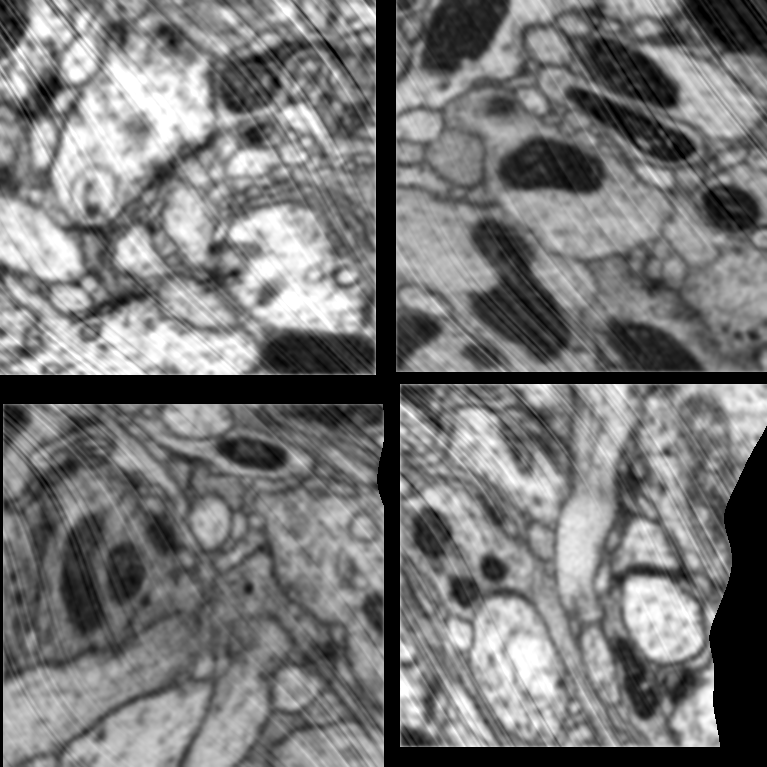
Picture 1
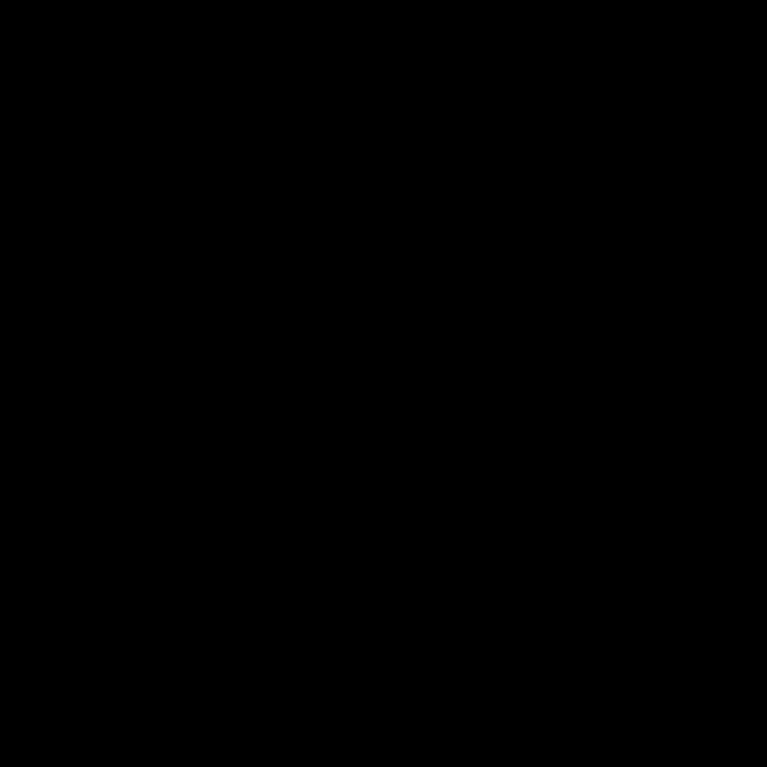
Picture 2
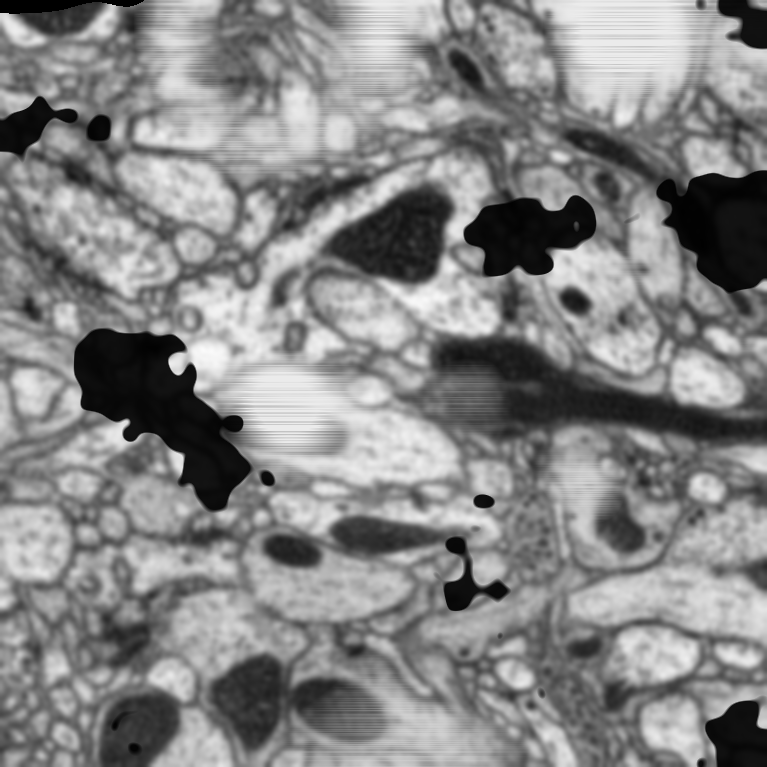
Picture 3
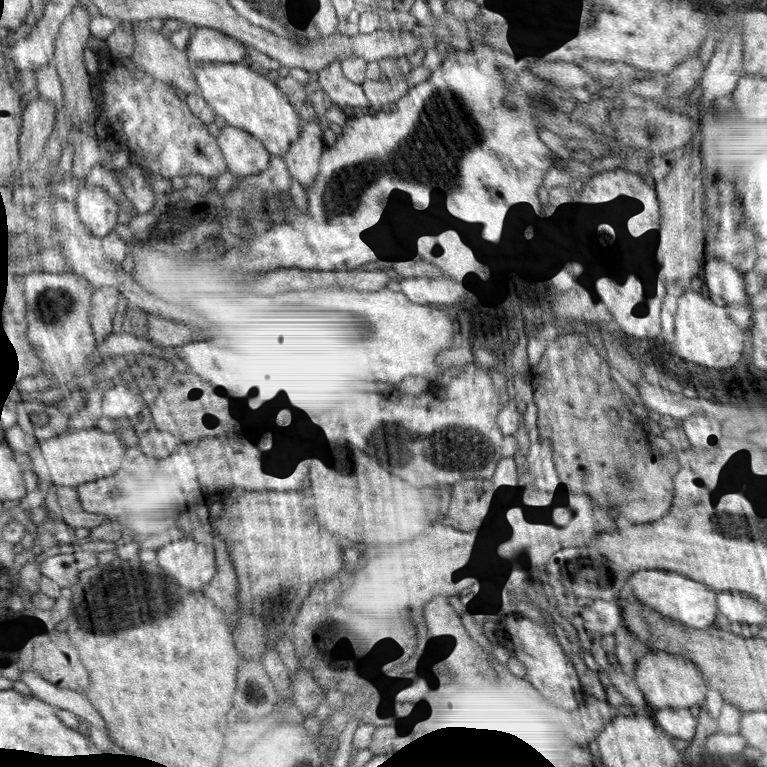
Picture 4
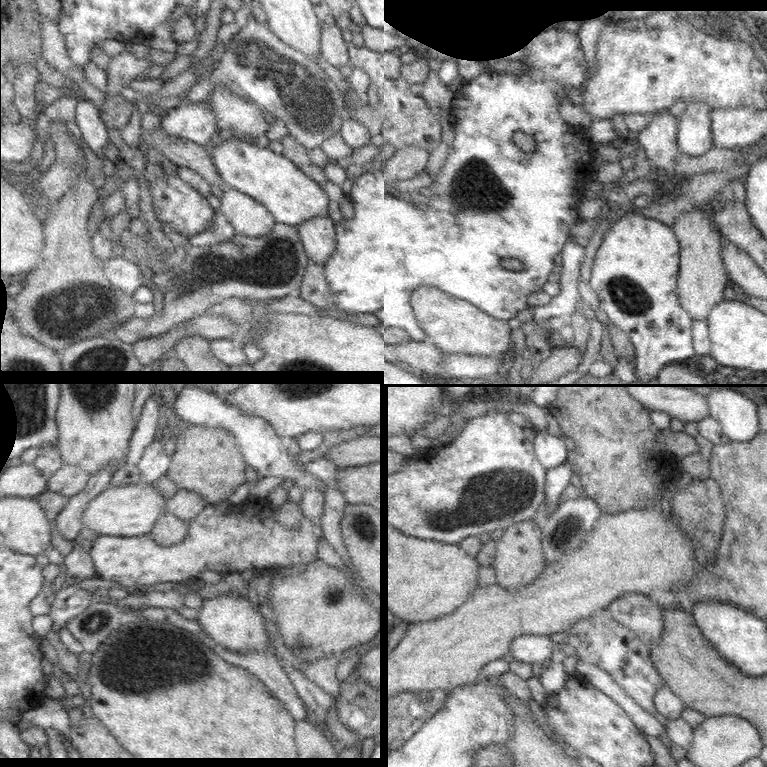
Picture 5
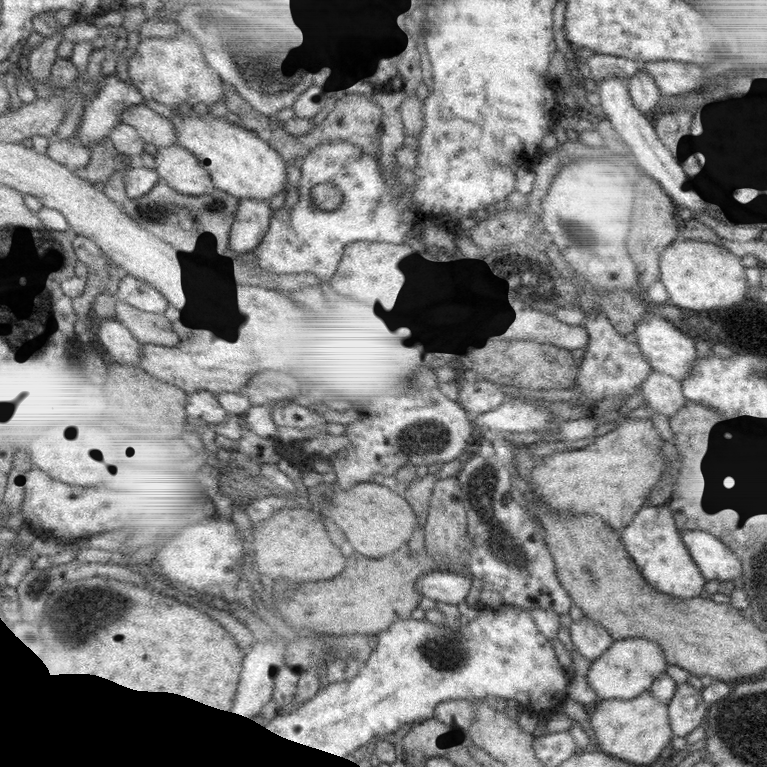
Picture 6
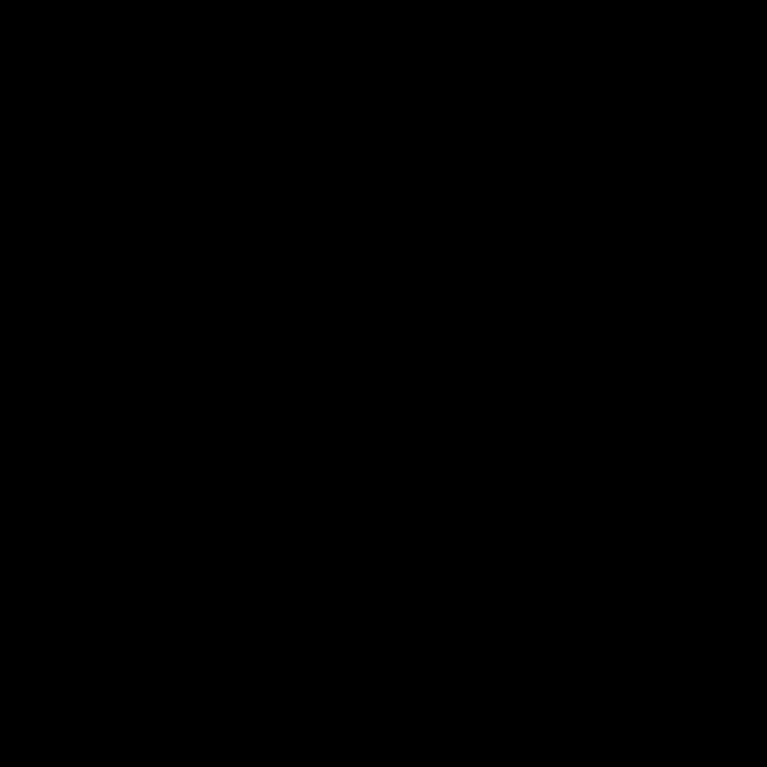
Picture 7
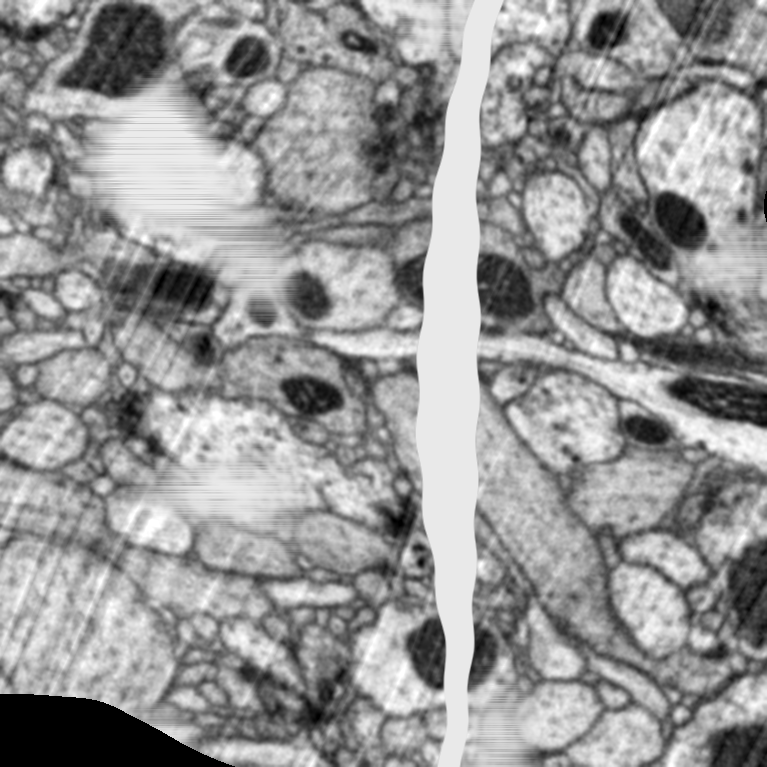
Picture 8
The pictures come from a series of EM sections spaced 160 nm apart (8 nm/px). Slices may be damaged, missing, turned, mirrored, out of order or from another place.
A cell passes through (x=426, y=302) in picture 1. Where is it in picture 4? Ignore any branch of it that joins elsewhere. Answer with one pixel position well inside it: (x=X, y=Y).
(x=193, y=565)

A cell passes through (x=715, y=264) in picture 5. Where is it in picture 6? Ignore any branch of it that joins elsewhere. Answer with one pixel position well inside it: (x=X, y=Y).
(x=652, y=228)

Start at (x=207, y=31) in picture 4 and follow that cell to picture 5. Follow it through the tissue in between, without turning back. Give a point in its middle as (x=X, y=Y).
(x=197, y=122)

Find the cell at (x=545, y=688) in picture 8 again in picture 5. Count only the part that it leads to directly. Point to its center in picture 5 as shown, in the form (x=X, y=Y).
(x=720, y=744)

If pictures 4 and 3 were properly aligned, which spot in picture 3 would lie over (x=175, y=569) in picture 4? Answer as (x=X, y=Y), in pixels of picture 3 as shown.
(x=165, y=678)

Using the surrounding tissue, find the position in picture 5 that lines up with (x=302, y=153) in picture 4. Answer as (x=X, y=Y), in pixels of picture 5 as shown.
(x=307, y=212)

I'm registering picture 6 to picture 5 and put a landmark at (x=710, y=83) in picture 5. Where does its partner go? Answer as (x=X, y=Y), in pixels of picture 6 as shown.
(x=665, y=34)

